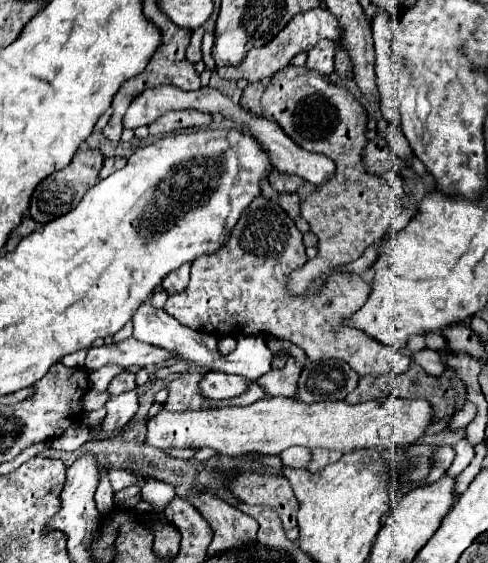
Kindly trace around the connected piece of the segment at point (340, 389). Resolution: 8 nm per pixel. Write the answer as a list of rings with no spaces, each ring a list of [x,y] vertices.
[[[343,360],[307,362],[299,376],[297,398],[301,402],[343,400],[359,384],[359,374]]]

